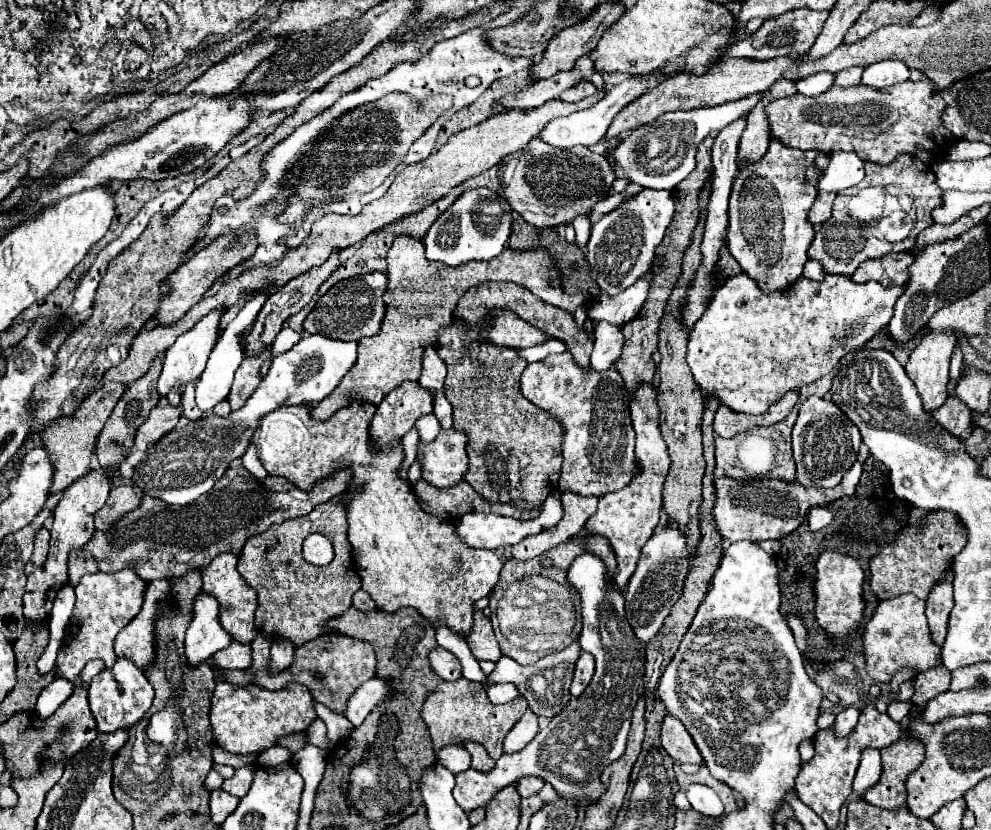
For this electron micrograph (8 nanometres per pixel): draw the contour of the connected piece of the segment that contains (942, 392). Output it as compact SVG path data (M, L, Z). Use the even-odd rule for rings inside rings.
M947 329L947 331L929 331L927 335L923 335L917 343L917 347L911 351L909 361L905 365L905 371L909 375L909 379L915 383L921 399L923 399L923 407L927 413L939 409L945 399L947 399L947 383L949 383L949 361L951 361L951 353L955 349L957 343L957 335L955 331Z

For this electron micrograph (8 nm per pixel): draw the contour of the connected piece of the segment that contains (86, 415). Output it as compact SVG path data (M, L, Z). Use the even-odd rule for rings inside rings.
M107 383L107 385L99 387L93 395L89 395L73 417L59 419L59 423L51 423L47 427L47 431L41 433L41 443L49 451L49 457L53 459L53 465L55 465L55 481L53 481L55 485L53 485L51 493L67 489L75 479L89 473L89 469L91 469L89 463L95 453L97 437L103 431L105 423L109 421L109 417L113 413L113 407L117 405L117 401L123 397L125 391L127 391L127 385L123 385L123 383ZM85 435L91 435L91 443L85 443Z

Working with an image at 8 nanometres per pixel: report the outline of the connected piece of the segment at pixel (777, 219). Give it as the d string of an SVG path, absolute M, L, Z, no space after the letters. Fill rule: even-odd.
M771 141L761 163L741 167L729 199L729 233L727 249L761 291L775 293L791 287L803 273L807 249L815 237L807 221L809 207L817 197L819 171L815 167L817 151L797 151Z

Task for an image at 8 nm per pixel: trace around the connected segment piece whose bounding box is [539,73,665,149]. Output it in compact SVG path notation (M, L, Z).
M661 73L629 77L629 79L625 79L623 83L615 85L615 87L613 87L603 99L599 99L593 107L589 107L589 109L585 109L585 111L571 113L571 115L567 115L567 117L553 119L553 121L541 131L539 137L545 139L545 143L551 143L553 147L559 147L559 149L571 149L571 147L575 147L575 145L591 147L591 145L599 143L599 141L605 137L605 133L607 133L607 129L609 129L613 117L615 117L627 103L631 103L631 101L635 101L637 97L641 97L641 95L653 85L653 81L663 79L663 77L665 77L665 75L661 75Z

